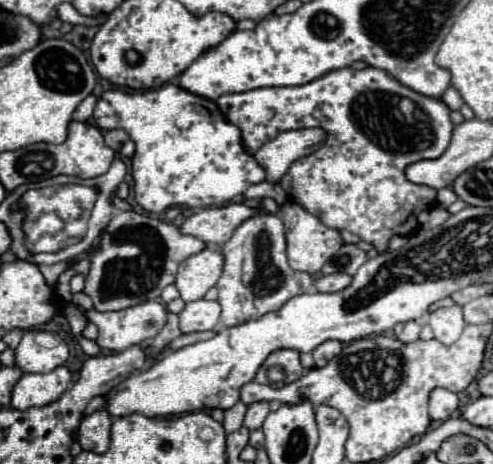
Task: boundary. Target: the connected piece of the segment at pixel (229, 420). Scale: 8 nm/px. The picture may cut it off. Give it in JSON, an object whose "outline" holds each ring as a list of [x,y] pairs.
{"outline":[[[236,402],[232,408],[228,408],[224,414],[224,430],[230,434],[230,432],[236,432],[238,428],[242,428],[242,420],[244,420],[244,412],[246,412],[246,406],[242,402]]]}

